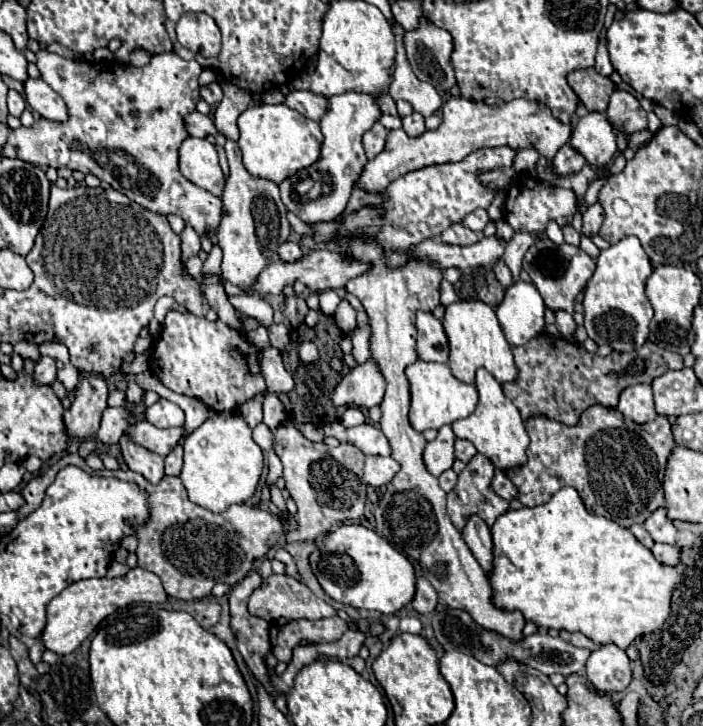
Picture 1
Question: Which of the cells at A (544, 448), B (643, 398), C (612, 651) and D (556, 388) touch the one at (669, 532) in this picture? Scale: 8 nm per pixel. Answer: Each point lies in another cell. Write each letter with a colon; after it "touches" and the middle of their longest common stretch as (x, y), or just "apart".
A: touches (653, 512)
B: apart
C: apart
D: apart

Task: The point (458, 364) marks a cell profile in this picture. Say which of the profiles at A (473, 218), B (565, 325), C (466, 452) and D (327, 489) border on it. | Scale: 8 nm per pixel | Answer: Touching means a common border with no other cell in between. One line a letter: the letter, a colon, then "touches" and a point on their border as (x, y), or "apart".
A: apart
B: apart
C: apart
D: apart

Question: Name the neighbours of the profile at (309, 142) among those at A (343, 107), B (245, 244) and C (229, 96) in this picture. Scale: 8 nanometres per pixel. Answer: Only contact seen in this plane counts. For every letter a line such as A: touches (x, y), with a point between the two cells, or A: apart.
A: touches (314, 161)
B: touches (248, 171)
C: touches (237, 124)

